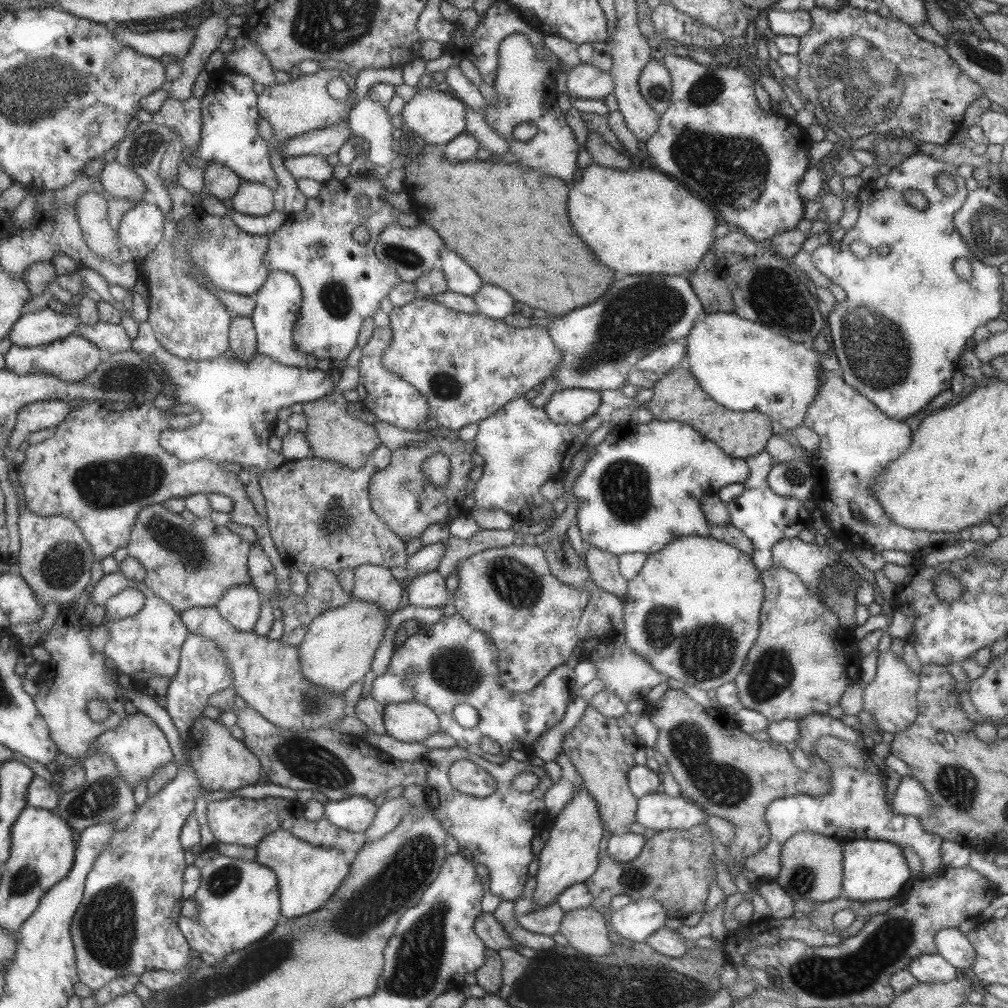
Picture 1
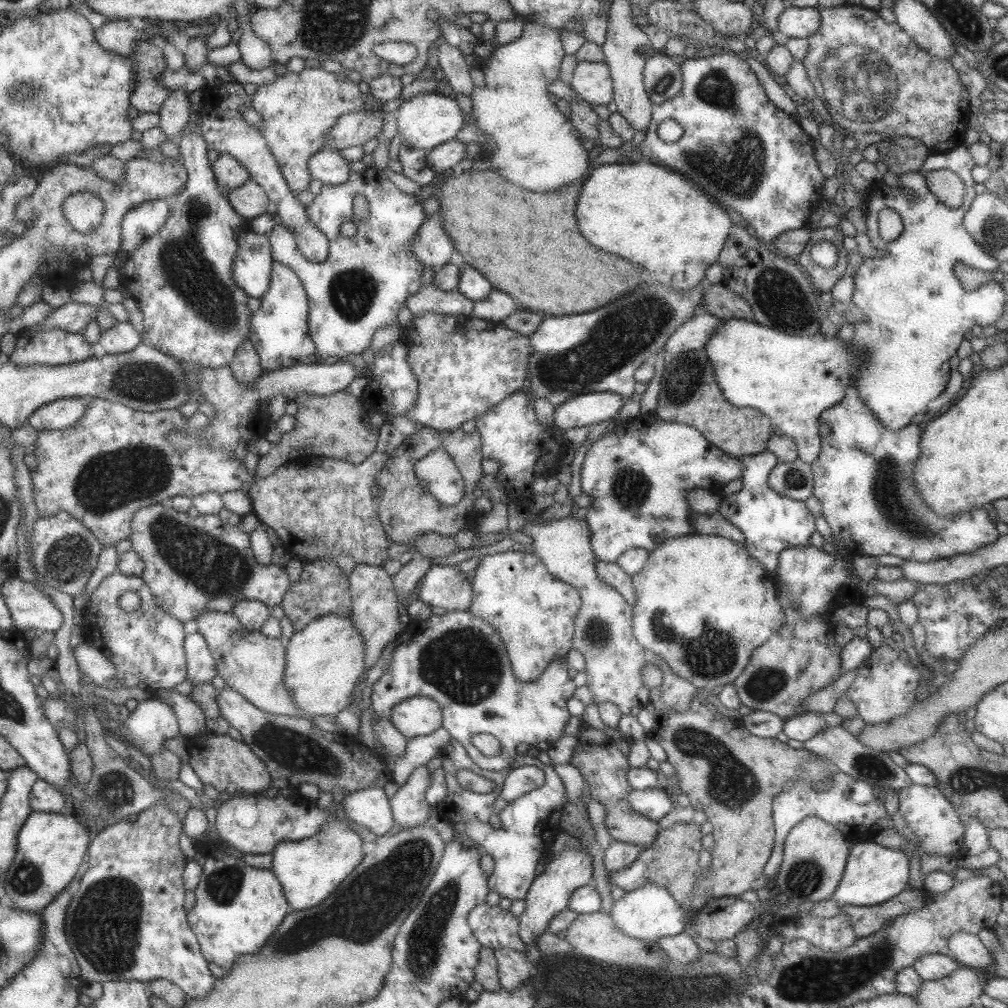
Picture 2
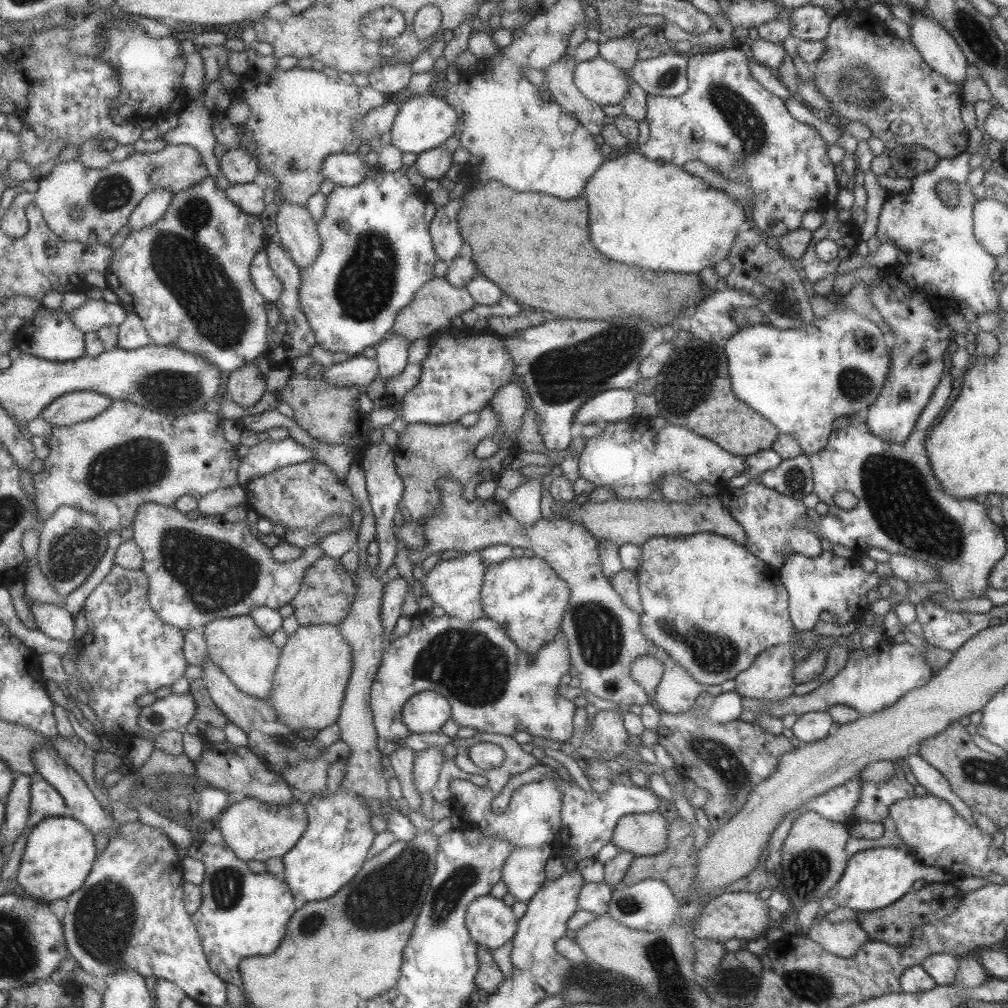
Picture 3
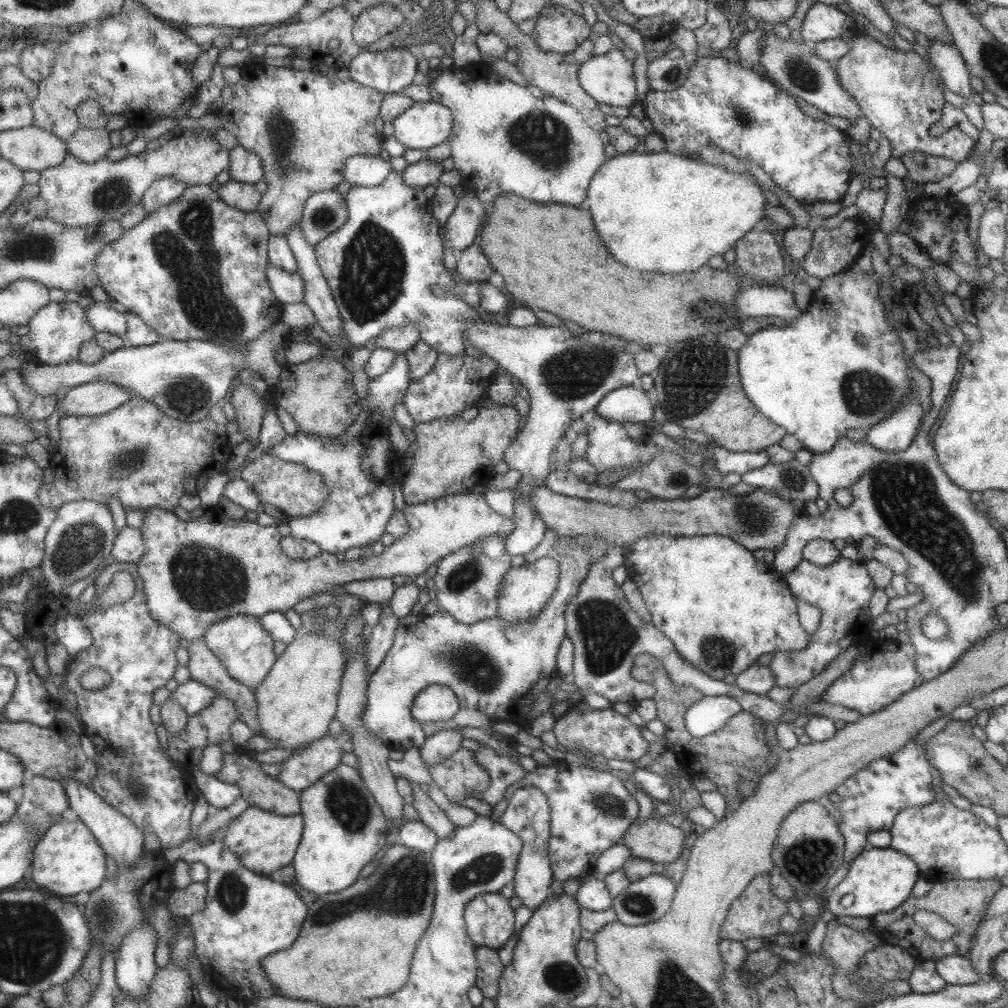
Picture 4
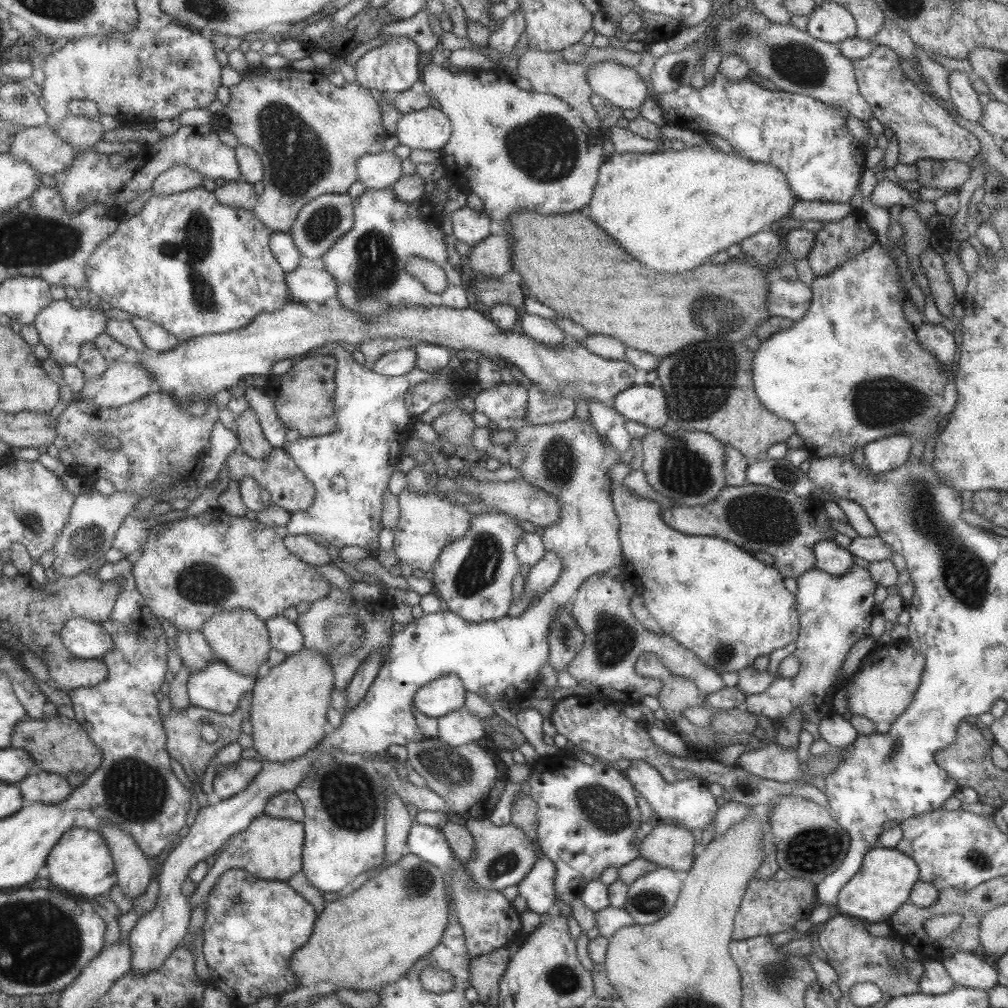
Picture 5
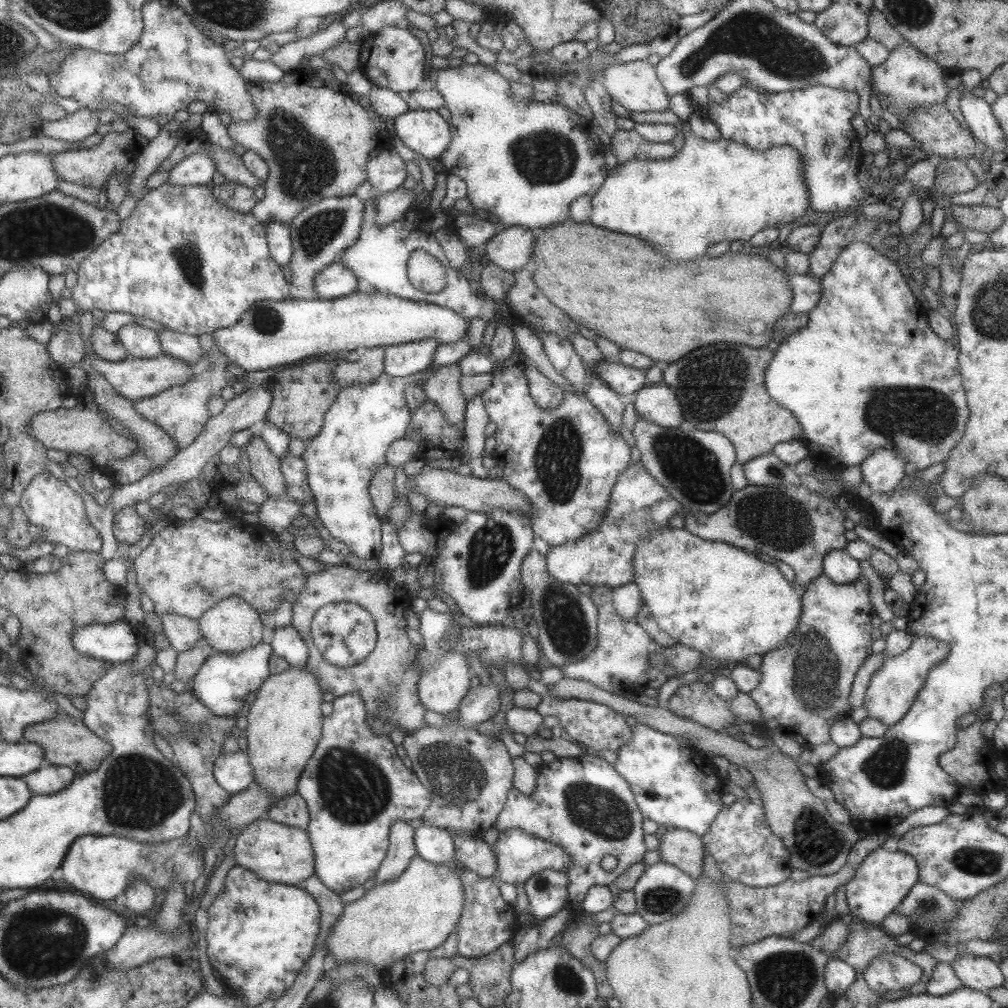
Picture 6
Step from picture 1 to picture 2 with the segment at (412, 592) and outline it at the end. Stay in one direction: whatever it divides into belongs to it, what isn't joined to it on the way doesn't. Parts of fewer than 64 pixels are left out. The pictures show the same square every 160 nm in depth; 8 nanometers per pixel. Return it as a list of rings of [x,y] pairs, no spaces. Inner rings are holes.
[[[432,564],[429,570],[421,577],[415,590],[414,598],[419,599],[428,609],[439,606],[445,611],[465,611],[471,602],[472,592],[469,579],[465,578],[451,565]]]

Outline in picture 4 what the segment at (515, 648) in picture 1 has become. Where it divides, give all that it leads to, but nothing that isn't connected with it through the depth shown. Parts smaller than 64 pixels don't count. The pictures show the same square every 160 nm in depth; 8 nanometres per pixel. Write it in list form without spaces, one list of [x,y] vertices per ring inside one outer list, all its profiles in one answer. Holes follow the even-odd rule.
[[[554,557],[539,558],[535,562],[524,562],[520,566],[511,565],[498,584],[495,617],[509,624],[517,624],[518,622],[527,622],[537,616],[555,592],[559,571],[559,565]]]

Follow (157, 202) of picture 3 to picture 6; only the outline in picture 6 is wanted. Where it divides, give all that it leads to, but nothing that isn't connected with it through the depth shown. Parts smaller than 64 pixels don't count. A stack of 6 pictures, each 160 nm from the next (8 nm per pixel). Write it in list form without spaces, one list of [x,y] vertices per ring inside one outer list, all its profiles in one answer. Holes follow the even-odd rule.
[[[198,150],[168,170],[166,182],[179,186],[205,185],[215,174],[215,167],[206,150]]]

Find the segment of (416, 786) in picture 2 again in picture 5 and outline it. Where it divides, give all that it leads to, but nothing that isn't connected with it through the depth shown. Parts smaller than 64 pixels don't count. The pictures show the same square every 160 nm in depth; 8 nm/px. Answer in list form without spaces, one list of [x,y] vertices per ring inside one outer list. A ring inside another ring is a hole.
[[[464,706],[437,718],[438,738],[447,746],[461,746],[484,736],[482,721]]]

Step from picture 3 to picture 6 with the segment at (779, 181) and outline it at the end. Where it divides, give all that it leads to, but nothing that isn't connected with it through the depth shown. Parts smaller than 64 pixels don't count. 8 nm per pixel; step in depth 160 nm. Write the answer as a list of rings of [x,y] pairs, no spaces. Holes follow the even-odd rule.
[[[745,84],[716,103],[708,98],[703,118],[711,121],[723,139],[753,150],[792,146],[800,158],[808,206],[820,213],[849,210],[864,193],[857,178],[859,161],[867,160],[849,120],[857,115],[858,96],[854,92],[815,85],[801,90],[768,93]]]

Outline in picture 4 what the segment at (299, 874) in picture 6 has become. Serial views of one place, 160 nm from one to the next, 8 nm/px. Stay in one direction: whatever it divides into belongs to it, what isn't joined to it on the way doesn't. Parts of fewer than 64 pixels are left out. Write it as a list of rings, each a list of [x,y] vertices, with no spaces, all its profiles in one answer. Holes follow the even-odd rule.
[[[249,805],[230,820],[230,823],[223,828],[219,838],[230,851],[238,856],[240,863],[245,868],[267,876],[279,867],[290,864],[301,840],[302,828],[303,819],[300,813],[287,816],[278,815]],[[191,881],[186,888],[172,888],[165,906],[171,917],[186,919],[205,906],[206,892],[205,884]]]

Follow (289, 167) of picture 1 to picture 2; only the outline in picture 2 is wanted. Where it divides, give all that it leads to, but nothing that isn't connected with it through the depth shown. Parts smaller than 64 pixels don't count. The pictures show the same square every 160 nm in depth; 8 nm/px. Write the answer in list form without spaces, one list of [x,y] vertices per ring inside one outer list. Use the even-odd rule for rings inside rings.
[[[323,148],[312,154],[307,159],[307,168],[310,177],[319,180],[323,185],[336,185],[344,183],[348,179],[349,167],[346,160],[339,155],[339,150]]]

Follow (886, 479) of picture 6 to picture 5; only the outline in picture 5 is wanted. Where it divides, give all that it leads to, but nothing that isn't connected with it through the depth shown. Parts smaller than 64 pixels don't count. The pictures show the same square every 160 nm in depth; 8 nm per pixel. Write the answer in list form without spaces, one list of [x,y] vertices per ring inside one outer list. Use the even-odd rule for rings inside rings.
[[[897,434],[865,443],[864,464],[871,472],[889,472],[905,463],[911,452],[911,440],[905,434]]]

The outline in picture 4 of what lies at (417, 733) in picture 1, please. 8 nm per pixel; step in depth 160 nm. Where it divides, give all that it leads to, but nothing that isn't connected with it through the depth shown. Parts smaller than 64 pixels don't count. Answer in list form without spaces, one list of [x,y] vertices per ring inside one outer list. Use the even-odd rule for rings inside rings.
[[[433,684],[414,697],[410,713],[420,724],[449,720],[459,710],[457,697],[445,686]]]

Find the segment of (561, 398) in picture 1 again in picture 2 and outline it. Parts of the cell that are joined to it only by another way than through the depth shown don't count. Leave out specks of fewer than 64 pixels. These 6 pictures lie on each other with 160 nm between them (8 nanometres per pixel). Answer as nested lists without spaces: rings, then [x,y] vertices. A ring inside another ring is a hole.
[[[614,392],[577,395],[554,408],[553,424],[562,432],[567,428],[591,427],[605,420],[614,420],[623,403],[621,395]]]

